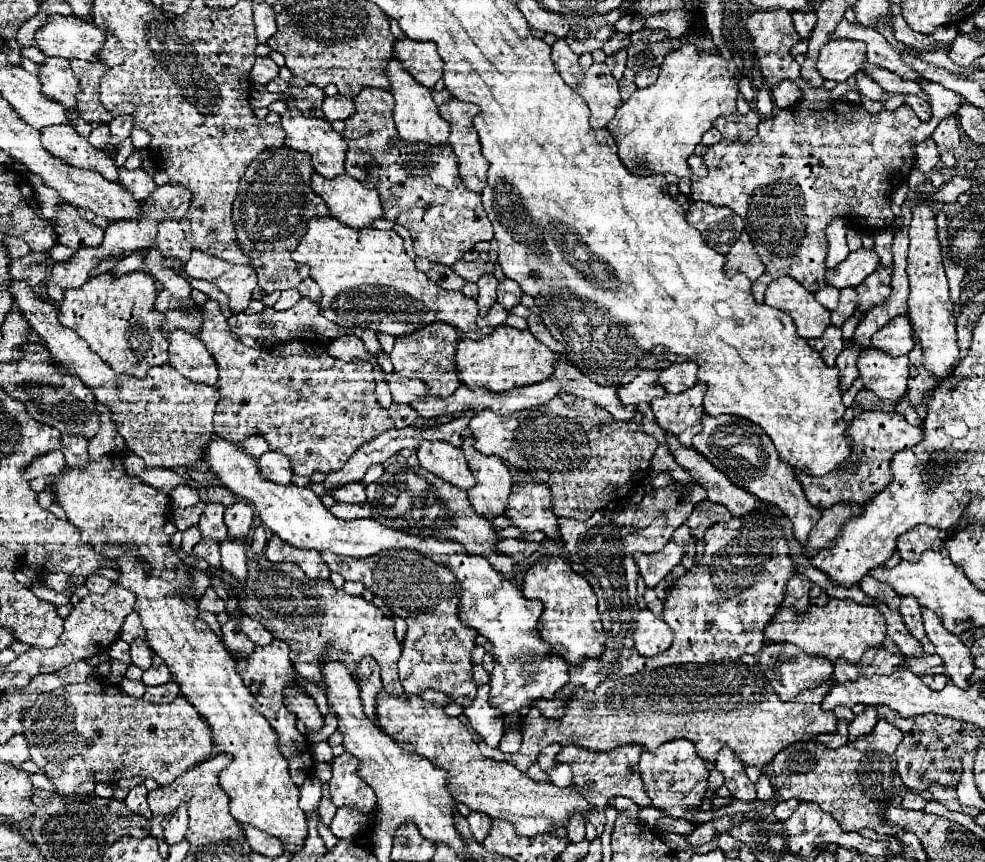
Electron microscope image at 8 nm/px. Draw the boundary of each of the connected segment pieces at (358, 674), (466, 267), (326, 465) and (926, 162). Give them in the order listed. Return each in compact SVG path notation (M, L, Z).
M363 657L359 667L355 669L355 681L361 689L359 697L363 701L363 709L365 713L369 715L369 719L373 723L377 723L375 719L375 695L383 689L383 683L381 683L381 675L379 675L379 665L375 663L375 659L371 657Z
M493 238L490 241L490 259L489 261L473 261L473 263L467 263L467 261L461 261L459 265L455 265L455 271L465 279L465 281L473 281L477 283L483 275L493 275L495 273L495 261L498 257L498 245L497 240Z
M209 299L205 305L199 305L199 311L201 331L197 337L205 343L219 369L217 387L221 399L215 409L213 427L217 435L223 435L223 439L241 443L251 435L261 435L269 443L271 451L279 451L291 461L293 473L309 477L315 471L339 471L363 443L393 429L393 419L385 409L379 407L375 399L375 379L371 363L345 363L333 359L327 349L313 349L313 343L309 341L291 341L273 347L245 347L231 331L227 317L221 313L217 301Z
M925 139L915 147L915 167L921 173L929 173L939 165L939 151L933 139Z

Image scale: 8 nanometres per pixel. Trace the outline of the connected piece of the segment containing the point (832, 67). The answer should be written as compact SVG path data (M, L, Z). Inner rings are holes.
M833 39L821 49L817 71L821 73L823 79L841 83L861 69L865 55L867 47L863 43L849 39Z

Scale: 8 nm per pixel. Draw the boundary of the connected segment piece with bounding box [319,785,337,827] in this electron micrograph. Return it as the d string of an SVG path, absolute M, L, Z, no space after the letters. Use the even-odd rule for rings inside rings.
M323 785L323 791L321 791L321 803L319 803L319 815L321 815L321 821L329 827L331 825L331 821L333 821L333 817L335 817L335 811L337 811L337 807L331 807L329 805L329 787L327 785Z

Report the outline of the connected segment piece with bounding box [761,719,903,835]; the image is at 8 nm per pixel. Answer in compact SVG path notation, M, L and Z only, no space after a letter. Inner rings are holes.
M879 719L875 729L863 739L849 741L839 749L829 749L817 741L799 741L781 749L767 767L761 767L761 771L769 775L781 801L813 801L827 811L843 831L873 829L879 835L895 835L893 825L883 819L883 811L891 803L901 801L903 783L895 771L895 749L903 741L903 731L893 727L887 719ZM781 755L787 757L781 761Z

